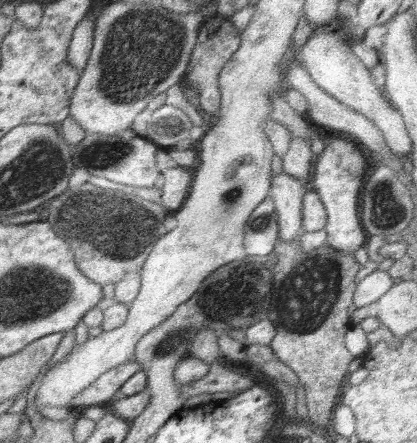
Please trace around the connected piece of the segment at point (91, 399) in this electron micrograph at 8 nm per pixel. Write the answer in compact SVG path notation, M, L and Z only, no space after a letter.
M125 362L117 368L111 368L103 372L93 384L83 388L77 396L71 398L71 406L95 406L95 404L105 404L111 402L115 392L135 374L141 372L143 368L137 362Z

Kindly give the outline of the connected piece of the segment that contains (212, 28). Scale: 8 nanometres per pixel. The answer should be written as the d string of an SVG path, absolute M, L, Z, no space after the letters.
M217 16L207 20L201 28L199 28L199 36L197 36L197 44L193 48L189 66L187 66L187 74L183 76L183 82L189 82L193 86L197 86L199 90L199 112L205 116L215 116L221 110L221 90L219 90L219 72L221 68L231 62L231 56L237 52L241 44L241 32L235 30L235 26L225 20L223 16Z

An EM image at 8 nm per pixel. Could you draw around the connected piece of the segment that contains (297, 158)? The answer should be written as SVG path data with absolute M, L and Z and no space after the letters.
M291 134L291 144L283 156L283 172L305 182L305 178L311 176L313 160L315 160L315 154L309 152L309 140L303 136Z

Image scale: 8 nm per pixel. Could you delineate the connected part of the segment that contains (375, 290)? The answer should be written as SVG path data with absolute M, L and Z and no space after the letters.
M375 270L371 274L367 274L359 284L357 284L357 290L355 290L355 296L353 296L353 306L359 310L359 308L365 308L365 306L371 306L385 294L391 290L391 286L395 284L397 280L393 280L389 276L389 272L385 270Z

